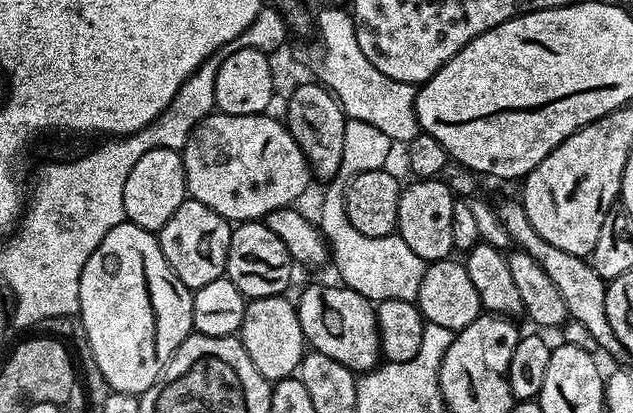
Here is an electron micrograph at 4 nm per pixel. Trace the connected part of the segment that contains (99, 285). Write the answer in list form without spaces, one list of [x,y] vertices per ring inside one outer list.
[[[128,220],[113,227],[101,247],[89,255],[85,271],[81,271],[81,299],[79,300],[78,320],[83,322],[93,359],[101,367],[101,375],[116,393],[141,395],[163,374],[167,361],[177,351],[177,347],[193,332],[193,293],[177,279],[169,267],[159,246],[158,236],[152,230],[142,229]]]

